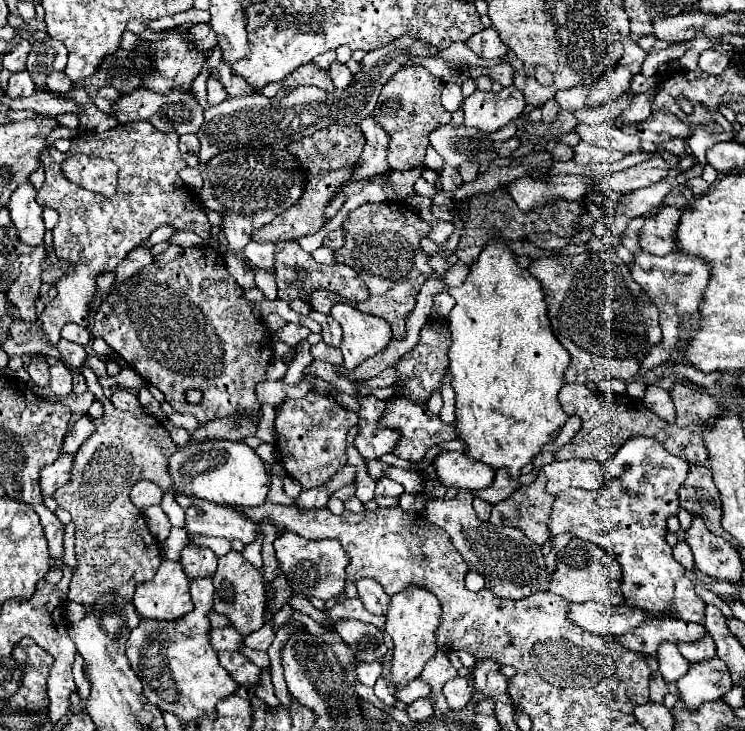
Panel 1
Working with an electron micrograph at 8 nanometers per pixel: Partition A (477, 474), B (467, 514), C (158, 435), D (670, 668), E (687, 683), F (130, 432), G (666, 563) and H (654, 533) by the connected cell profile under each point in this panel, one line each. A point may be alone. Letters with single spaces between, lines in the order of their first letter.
A
B
C F
D
E
G H

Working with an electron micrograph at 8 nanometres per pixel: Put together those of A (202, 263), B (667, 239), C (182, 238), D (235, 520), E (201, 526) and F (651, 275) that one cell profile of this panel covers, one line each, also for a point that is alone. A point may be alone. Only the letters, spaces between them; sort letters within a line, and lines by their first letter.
A
B
C
D E
F

